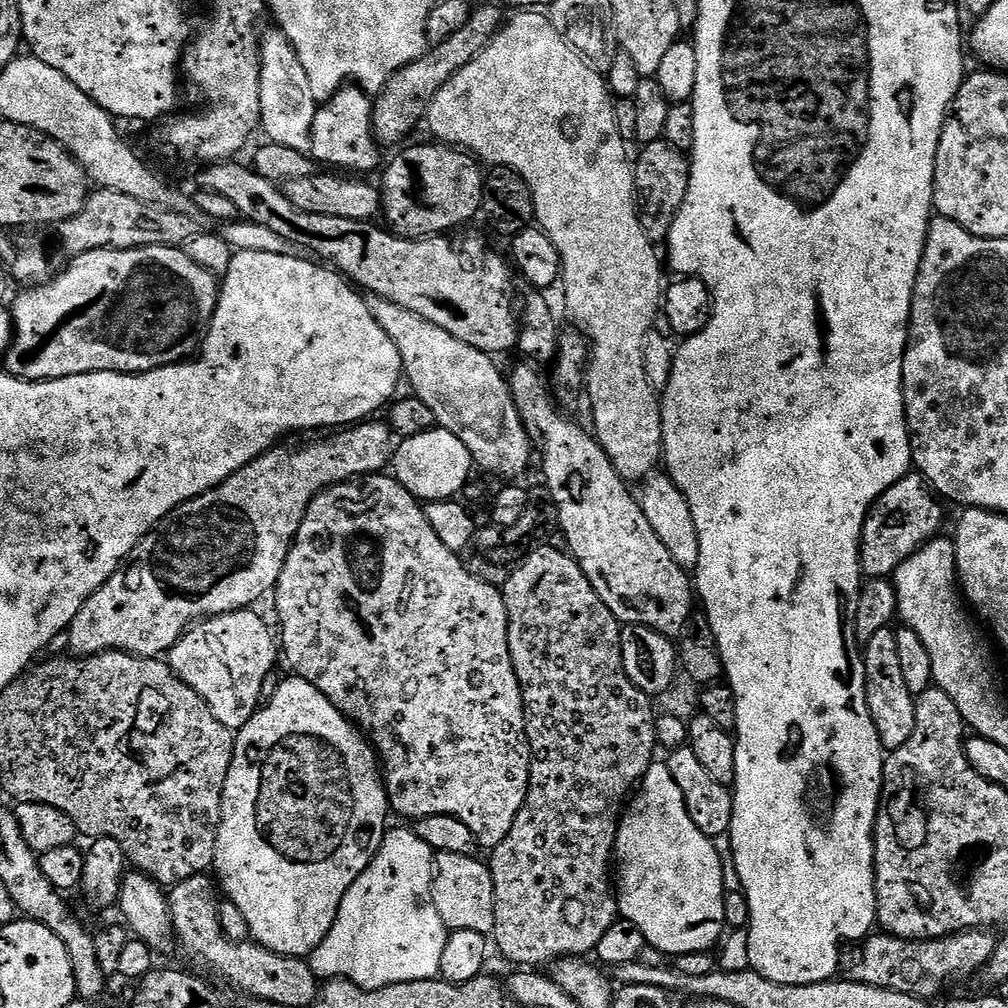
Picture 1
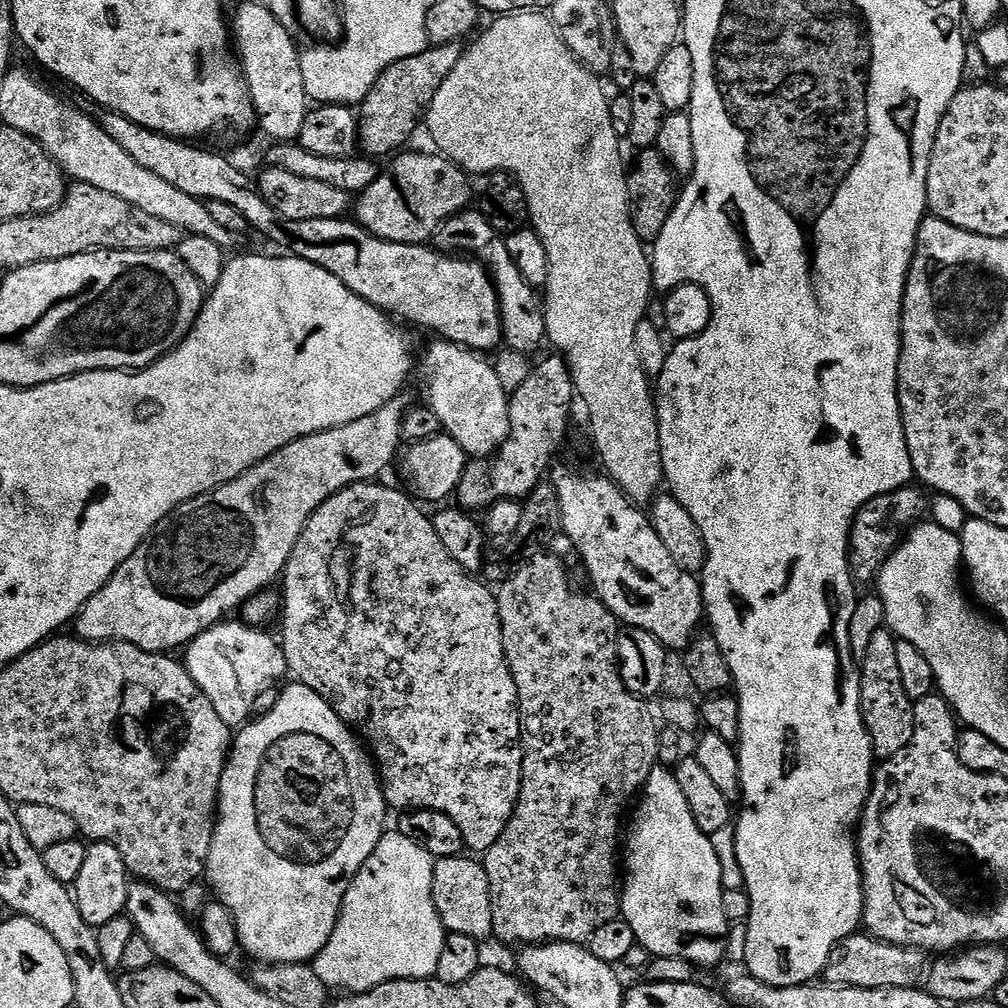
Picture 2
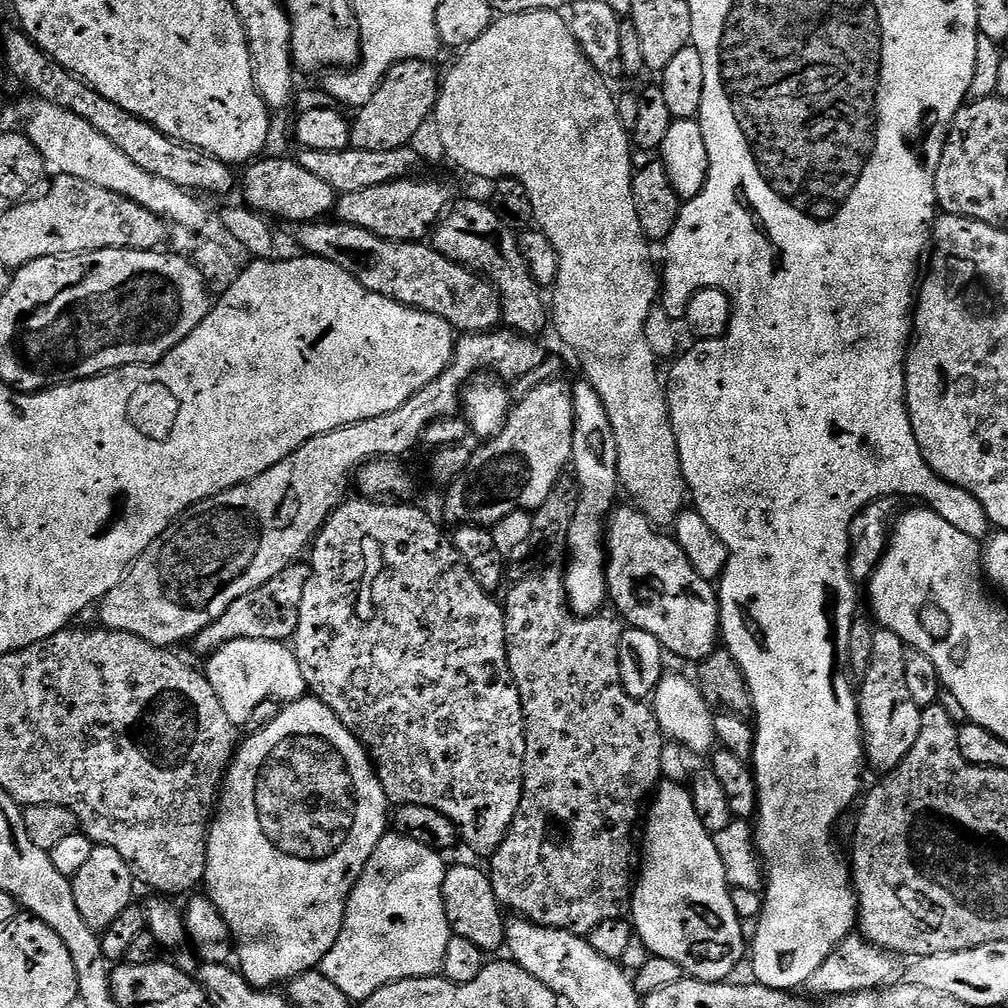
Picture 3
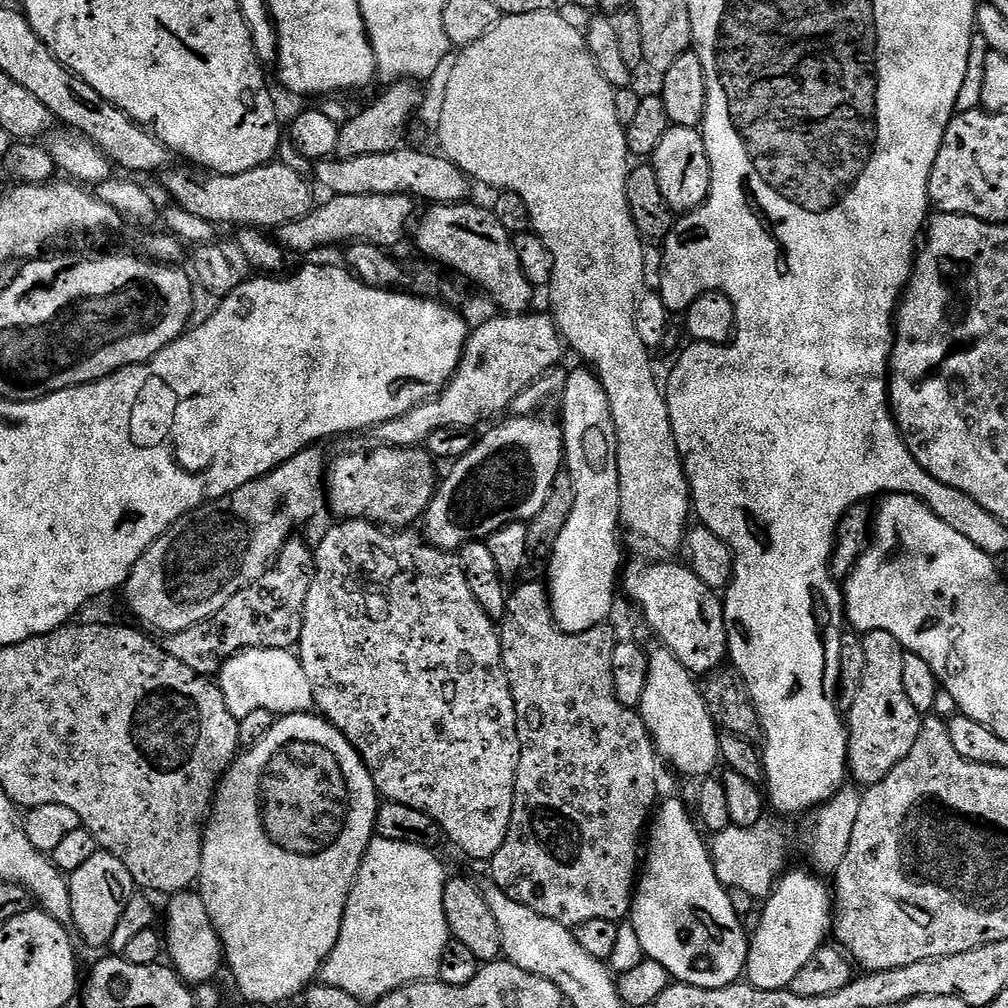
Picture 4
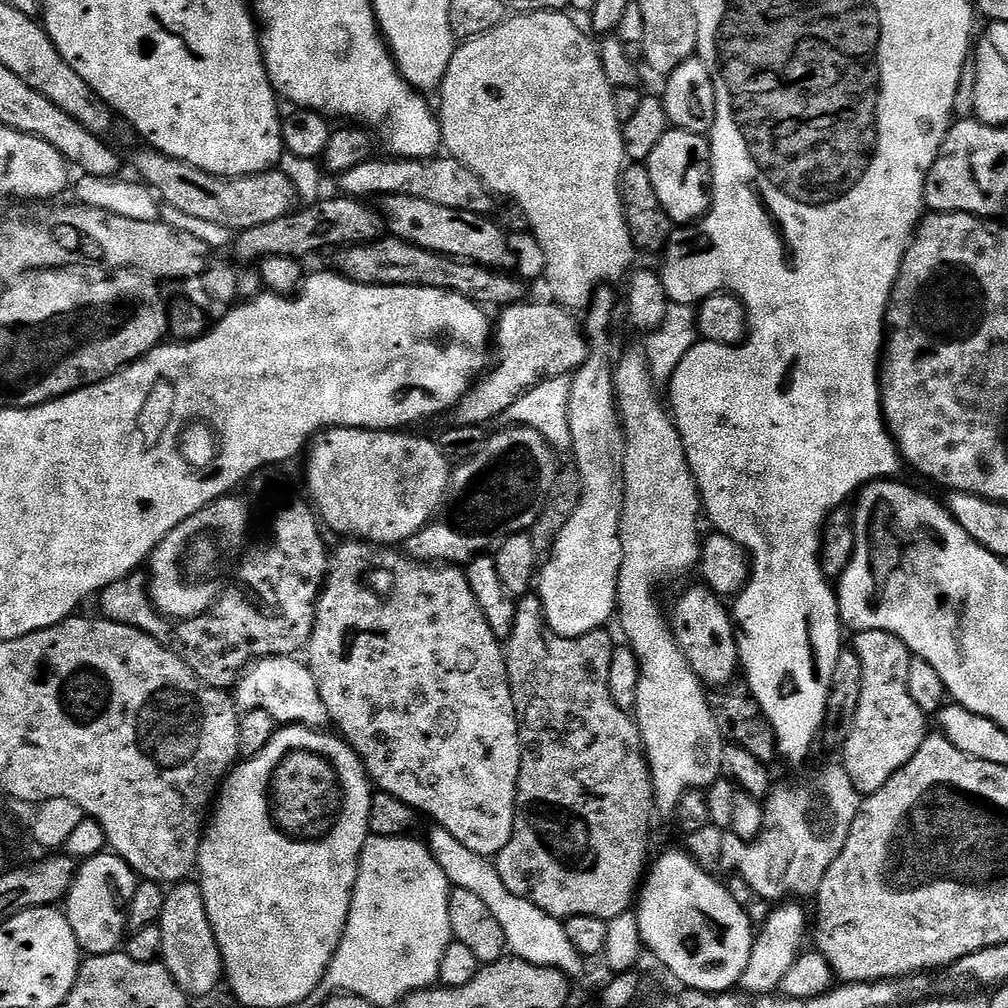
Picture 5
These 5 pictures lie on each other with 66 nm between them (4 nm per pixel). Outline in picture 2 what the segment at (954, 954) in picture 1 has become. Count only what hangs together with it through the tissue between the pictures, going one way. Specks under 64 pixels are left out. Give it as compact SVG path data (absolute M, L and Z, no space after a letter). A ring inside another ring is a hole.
M857 934L847 936L830 954L828 965L822 973L829 984L840 984L843 988L920 988L930 971L929 953L923 948L903 948L897 944L887 944L875 936Z

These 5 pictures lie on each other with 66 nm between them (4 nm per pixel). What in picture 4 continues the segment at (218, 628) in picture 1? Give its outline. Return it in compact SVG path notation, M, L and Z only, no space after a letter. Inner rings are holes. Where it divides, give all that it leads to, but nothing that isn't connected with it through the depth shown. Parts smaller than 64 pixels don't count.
M245 648L235 653L220 667L218 683L226 710L238 721L259 708L270 710L277 718L312 712L314 708L310 678L302 670L299 655L286 648Z

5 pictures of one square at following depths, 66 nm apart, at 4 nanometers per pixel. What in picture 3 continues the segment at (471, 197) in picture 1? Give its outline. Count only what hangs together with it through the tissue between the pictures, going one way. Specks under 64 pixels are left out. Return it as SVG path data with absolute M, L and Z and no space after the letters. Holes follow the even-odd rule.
M416 179L395 180L382 186L370 186L370 190L354 190L354 194L343 194L336 202L335 219L383 240L394 240L397 244L423 241L448 211L454 195L451 186L440 180Z

